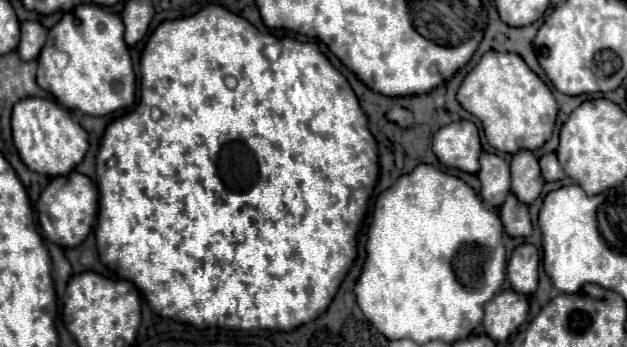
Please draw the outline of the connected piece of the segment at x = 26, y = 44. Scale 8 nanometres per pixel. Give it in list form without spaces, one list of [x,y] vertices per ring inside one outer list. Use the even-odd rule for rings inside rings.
[[[22,22],[22,36],[18,44],[18,56],[24,62],[36,60],[46,42],[46,30],[40,22]]]

